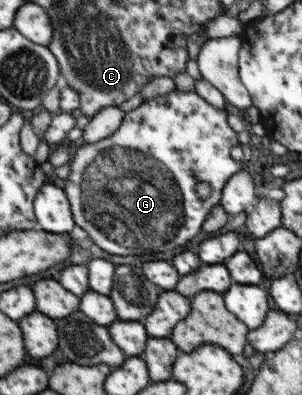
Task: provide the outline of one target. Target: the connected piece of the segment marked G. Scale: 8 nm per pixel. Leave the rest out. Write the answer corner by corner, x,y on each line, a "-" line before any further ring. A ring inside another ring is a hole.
175,89
173,92
166,95
158,95
153,99
146,100
141,105
130,112
128,112
124,120
122,121
120,128
116,130
112,136
97,141
94,144
83,144
78,142
73,145
73,154
71,161
69,162
70,173
68,177
64,179
64,191
66,192
68,201
72,205
72,215
74,215
74,221
78,227
82,227
84,231
88,231
88,235
92,237
92,241
96,245
100,245
100,249
106,249
108,253
112,255
148,255
152,247
152,251
170,251
170,249
176,249
184,243
188,243
190,239
194,239
206,217
208,217
210,209
215,205
218,205
221,200
221,193
226,186
228,179
235,173
244,169
244,162
236,161
230,156
230,152
233,147
239,145
238,136
236,131
228,124
228,114
226,110
218,109
216,106
210,105
200,94
195,91
192,92
179,92
-
204,182
211,187
210,196
203,199
198,196
196,192
196,183
-
118,241
152,241
152,243
118,243

